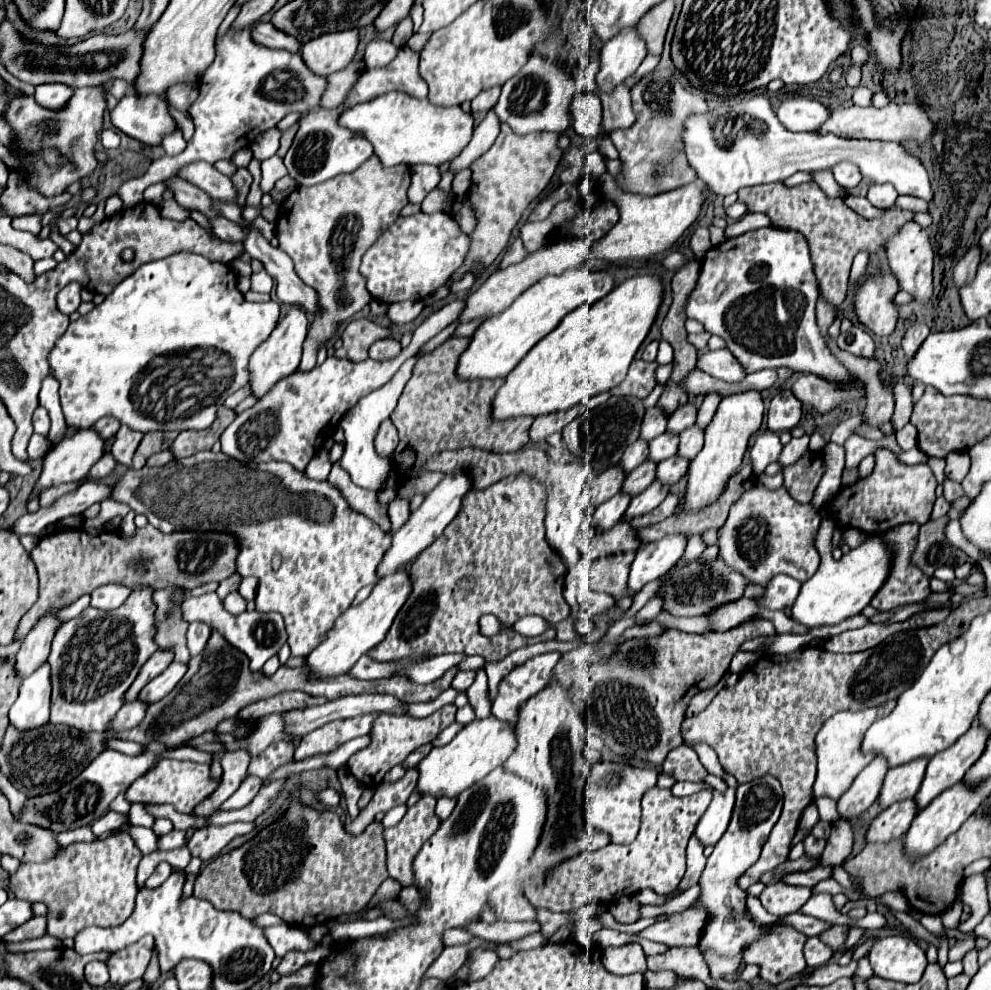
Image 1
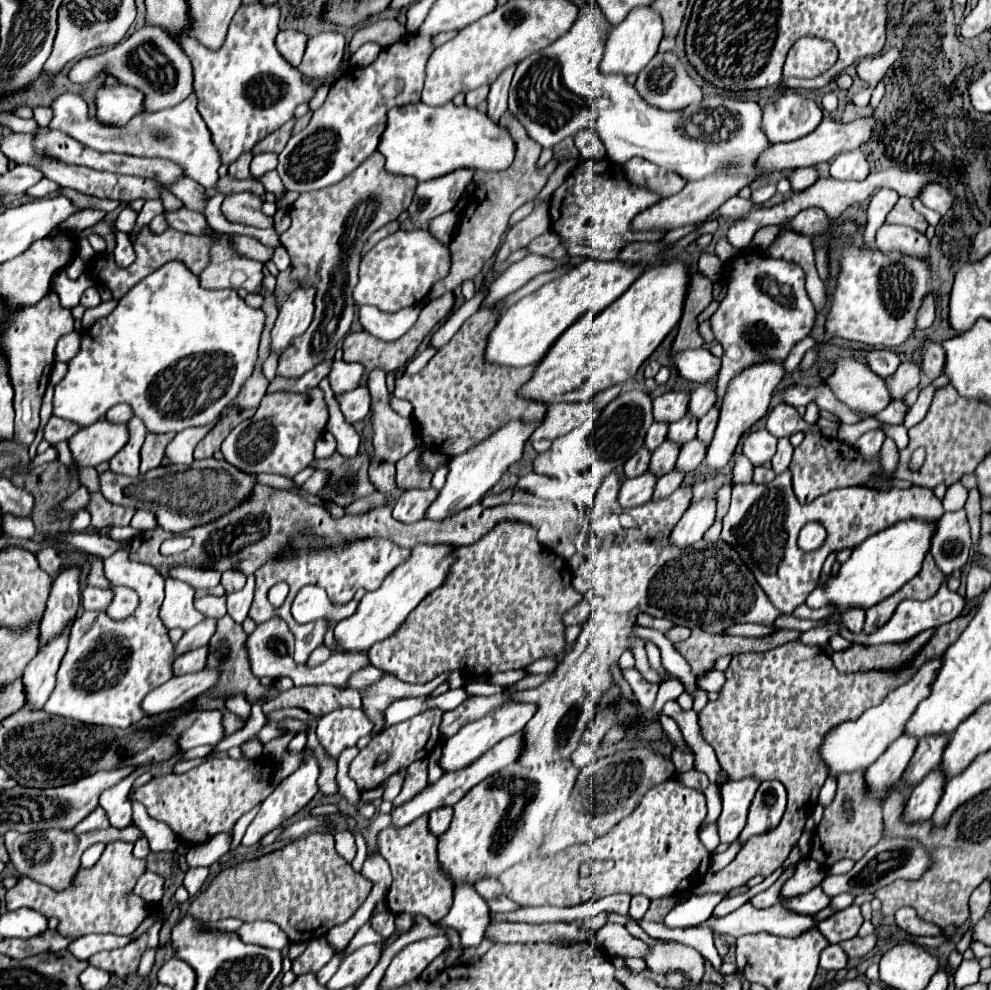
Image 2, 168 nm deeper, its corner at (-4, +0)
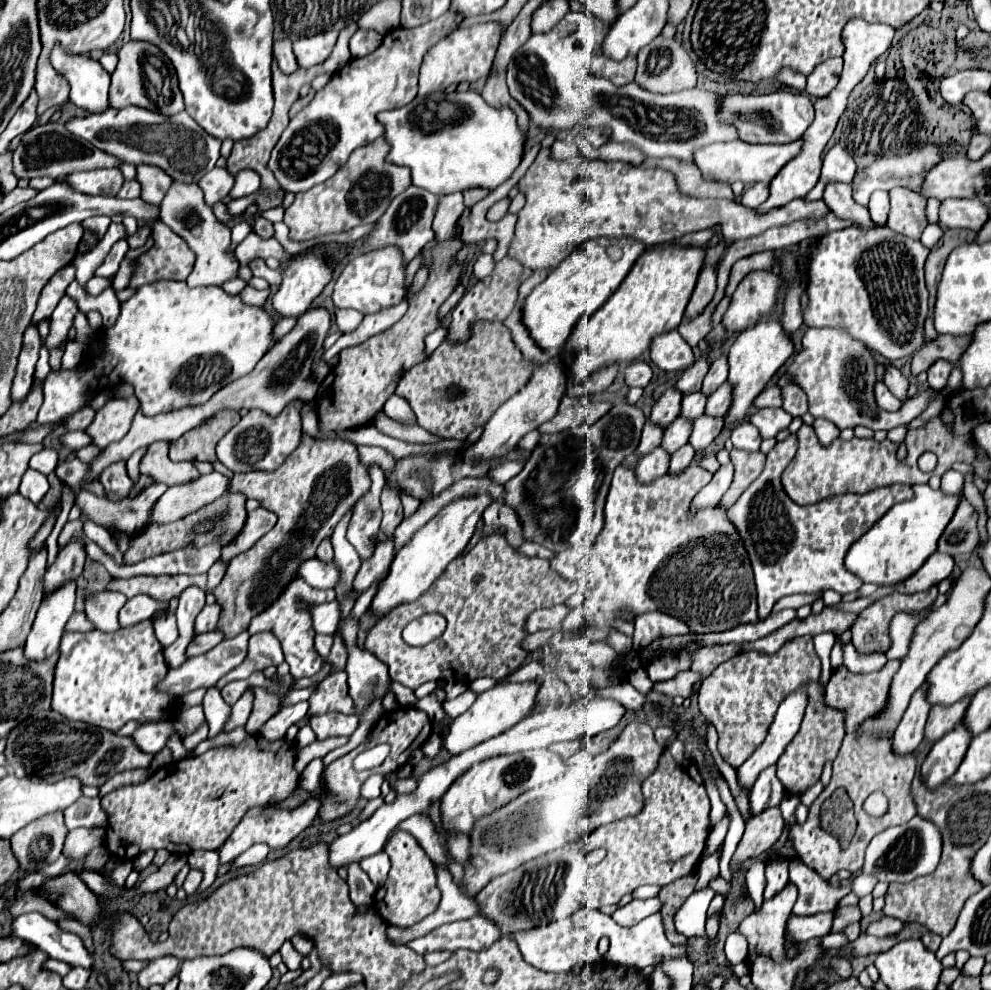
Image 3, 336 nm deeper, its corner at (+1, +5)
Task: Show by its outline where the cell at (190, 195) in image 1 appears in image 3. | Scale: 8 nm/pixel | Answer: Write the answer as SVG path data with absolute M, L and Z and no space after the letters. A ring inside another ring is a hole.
M95 168L89 172L75 172L65 178L77 192L91 196L115 196L123 184L123 174L117 168Z

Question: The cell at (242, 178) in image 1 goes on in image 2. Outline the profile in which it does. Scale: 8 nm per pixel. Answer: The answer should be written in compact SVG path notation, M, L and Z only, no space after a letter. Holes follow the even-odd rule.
M250 191L232 193L222 203L222 215L230 223L244 223L258 229L268 229L274 225L274 219L260 211L262 199Z

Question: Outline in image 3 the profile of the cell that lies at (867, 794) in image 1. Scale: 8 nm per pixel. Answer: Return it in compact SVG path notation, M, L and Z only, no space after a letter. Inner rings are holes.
M923 684L923 688L913 694L911 704L905 710L901 722L895 730L893 752L909 754L919 746L919 742L923 740L923 728L925 728L925 722L927 722L929 708L931 708L931 704L925 702L925 684Z

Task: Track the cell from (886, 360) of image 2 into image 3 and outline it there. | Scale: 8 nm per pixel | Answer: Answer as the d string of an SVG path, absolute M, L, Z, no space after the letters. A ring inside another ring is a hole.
M887 366L885 368L885 386L899 398L899 400L907 400L907 388L909 388L909 380L895 368L895 366Z

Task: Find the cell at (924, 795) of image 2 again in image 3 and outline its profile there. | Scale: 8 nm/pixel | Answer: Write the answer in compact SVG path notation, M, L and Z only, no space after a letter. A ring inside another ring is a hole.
M959 722L951 732L947 732L941 740L935 742L927 760L921 766L921 772L929 772L923 776L929 788L937 788L939 784L943 784L947 778L951 778L957 772L959 764L965 758L971 738L973 736L967 730L967 726Z

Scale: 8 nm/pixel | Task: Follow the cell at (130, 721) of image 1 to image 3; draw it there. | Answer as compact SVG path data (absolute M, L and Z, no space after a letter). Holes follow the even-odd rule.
M241 632L241 634L235 636L235 638L223 640L223 642L217 644L215 648L211 648L209 652L205 652L205 654L201 654L201 656L195 656L195 658L189 658L183 666L169 670L167 678L165 678L159 686L161 686L163 690L167 690L173 698L181 698L181 696L185 696L187 692L197 690L197 688L211 688L221 676L225 676L227 672L231 672L233 668L237 668L237 666L245 660L245 656L247 656L247 640L249 640L249 634L247 634L247 632Z

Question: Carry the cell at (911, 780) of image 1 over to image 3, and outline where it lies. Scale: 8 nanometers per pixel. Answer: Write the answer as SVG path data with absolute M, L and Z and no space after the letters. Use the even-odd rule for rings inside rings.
M961 700L961 704L951 704L949 708L941 708L941 704L937 708L931 708L929 720L927 720L927 726L925 726L925 738L935 742L945 732L953 730L963 720L969 702L971 700Z

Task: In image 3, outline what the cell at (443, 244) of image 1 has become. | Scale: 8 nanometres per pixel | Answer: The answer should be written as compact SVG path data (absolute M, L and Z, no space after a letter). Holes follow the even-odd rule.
M395 246L375 250L371 254L359 254L343 266L335 282L331 300L335 308L353 308L359 310L361 314L371 314L401 302L401 298L405 296L403 276L405 276L405 266L401 264L401 252Z

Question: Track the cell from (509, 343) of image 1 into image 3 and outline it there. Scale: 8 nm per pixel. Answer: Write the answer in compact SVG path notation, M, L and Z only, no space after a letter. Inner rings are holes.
M589 240L581 244L581 248L575 248L525 298L523 324L531 338L547 352L561 350L577 320L581 316L591 316L601 308L601 304L619 288L643 250L645 244L637 244L637 240Z

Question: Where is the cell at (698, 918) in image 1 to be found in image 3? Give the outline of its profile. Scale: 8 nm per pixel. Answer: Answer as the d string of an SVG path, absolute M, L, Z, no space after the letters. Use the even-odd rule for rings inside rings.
M821 912L815 916L803 916L803 918L791 914L787 920L787 930L795 940L809 942L813 938L827 936L831 932L831 924L833 924L831 912Z

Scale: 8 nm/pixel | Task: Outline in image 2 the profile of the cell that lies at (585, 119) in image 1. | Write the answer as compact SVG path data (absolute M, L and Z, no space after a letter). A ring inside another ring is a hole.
M594 129L578 131L574 139L576 139L576 147L582 159L602 159L606 155L606 149L602 141L598 139L598 133L594 133Z

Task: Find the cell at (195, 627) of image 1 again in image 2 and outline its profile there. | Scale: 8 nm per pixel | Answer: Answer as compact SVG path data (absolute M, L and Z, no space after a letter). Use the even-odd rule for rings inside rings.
M166 579L166 599L164 599L164 603L162 603L160 617L162 617L162 621L164 621L164 625L166 625L168 629L178 627L178 629L182 629L182 631L192 629L194 625L198 625L198 621L204 621L204 619L206 619L204 613L200 613L200 611L194 609L194 589L192 589L188 583L184 583L184 581L174 581L174 579Z

